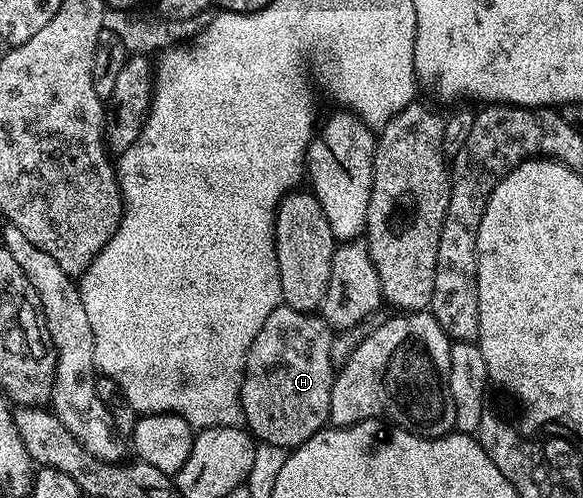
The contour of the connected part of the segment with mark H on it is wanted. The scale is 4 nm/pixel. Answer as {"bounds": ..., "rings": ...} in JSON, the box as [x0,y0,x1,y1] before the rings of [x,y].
{"bounds":[242,303,336,451],"rings":[[[285,303],[277,305],[272,315],[264,319],[264,327],[260,327],[256,339],[252,339],[242,380],[244,425],[259,442],[272,443],[276,447],[293,451],[308,439],[312,439],[312,435],[327,428],[336,376],[336,366],[329,353],[333,337],[332,326],[317,312],[305,313]]]}

